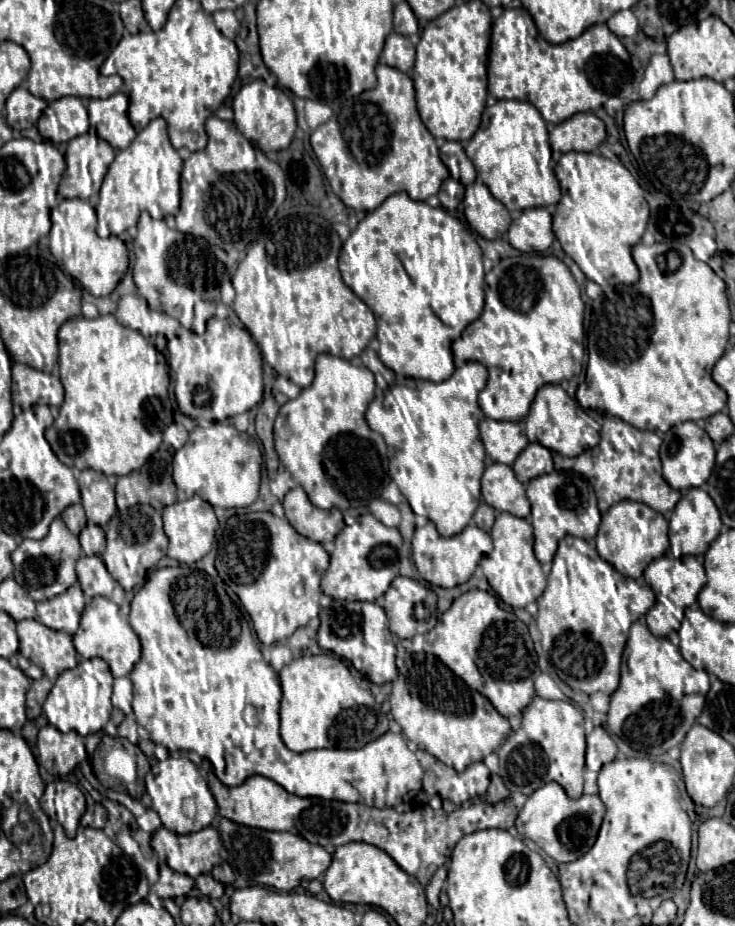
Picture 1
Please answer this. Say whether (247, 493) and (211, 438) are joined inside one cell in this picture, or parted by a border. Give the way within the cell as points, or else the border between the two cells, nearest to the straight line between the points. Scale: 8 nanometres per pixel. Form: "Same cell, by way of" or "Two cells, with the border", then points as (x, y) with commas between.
Same cell, by way of (210, 449)

